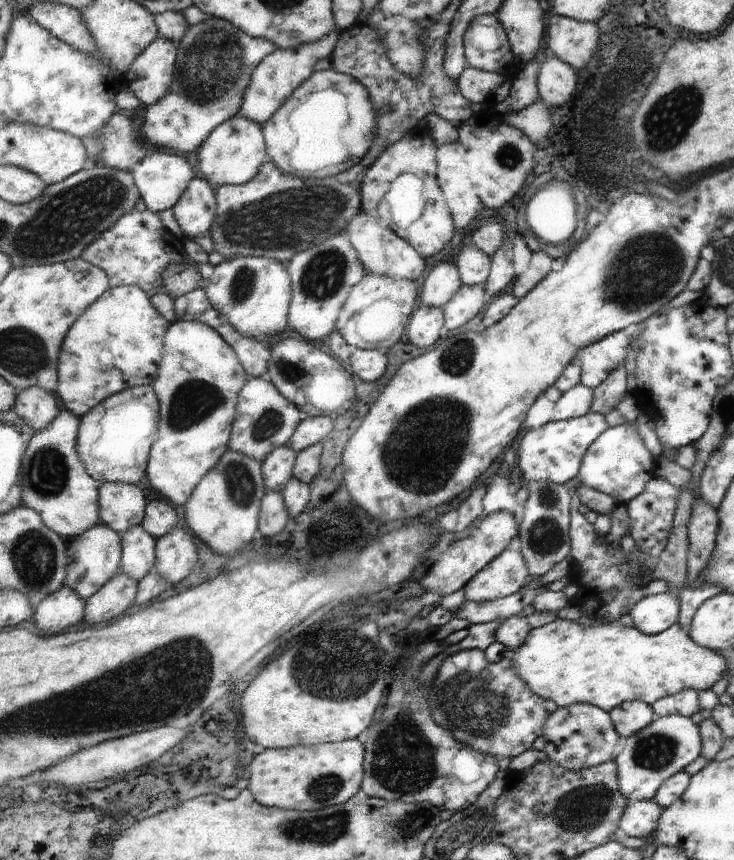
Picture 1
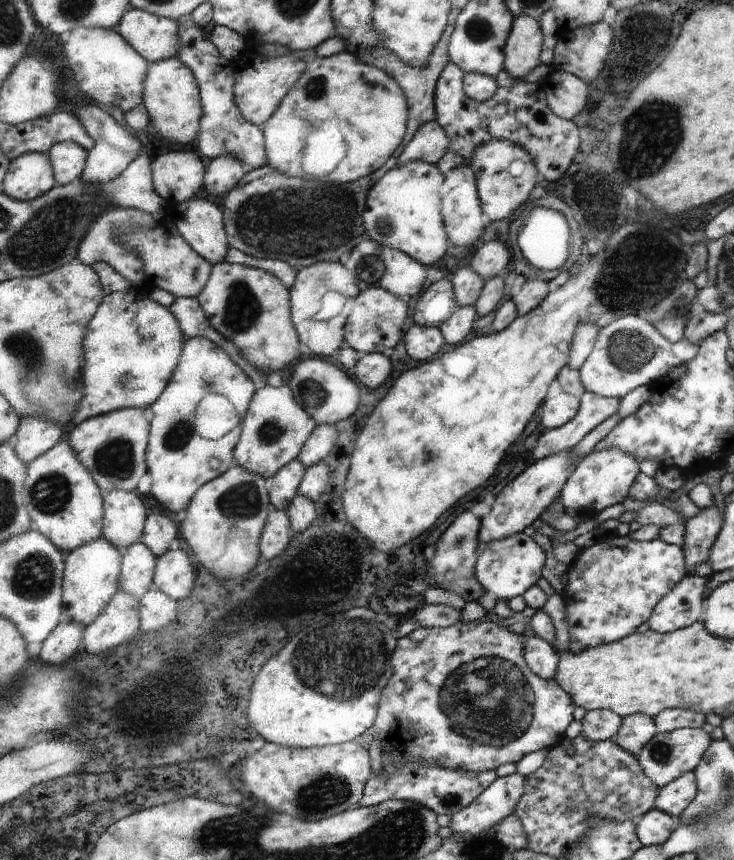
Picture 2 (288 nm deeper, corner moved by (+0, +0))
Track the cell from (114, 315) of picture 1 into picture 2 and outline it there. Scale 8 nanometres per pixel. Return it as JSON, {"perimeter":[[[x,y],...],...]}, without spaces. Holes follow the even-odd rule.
{"perimeter":[[[131,288],[129,292],[115,292],[107,294],[103,304],[99,306],[99,312],[91,320],[85,336],[85,366],[83,366],[83,380],[85,380],[85,398],[81,402],[81,408],[75,414],[73,424],[79,426],[87,420],[93,420],[99,414],[107,414],[121,408],[151,408],[167,390],[175,368],[179,366],[179,360],[183,356],[185,346],[185,332],[175,318],[175,314],[169,308],[163,308],[161,304],[153,302],[147,296],[141,296],[137,288]]]}

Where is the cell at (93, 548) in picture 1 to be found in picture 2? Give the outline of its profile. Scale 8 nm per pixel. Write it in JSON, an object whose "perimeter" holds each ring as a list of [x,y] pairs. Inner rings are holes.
{"perimeter":[[[107,538],[93,540],[83,548],[67,554],[67,572],[65,572],[65,616],[81,624],[83,628],[95,624],[103,616],[105,608],[115,600],[115,594],[121,590],[123,574],[123,550],[115,548]]]}

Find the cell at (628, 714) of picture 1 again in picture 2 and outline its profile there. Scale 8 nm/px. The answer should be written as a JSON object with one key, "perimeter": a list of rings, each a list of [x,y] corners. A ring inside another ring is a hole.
{"perimeter":[[[633,712],[631,716],[621,716],[619,718],[619,728],[615,732],[613,744],[619,746],[621,750],[627,750],[631,756],[635,756],[635,752],[653,736],[657,734],[653,718],[641,714],[641,712]]]}

